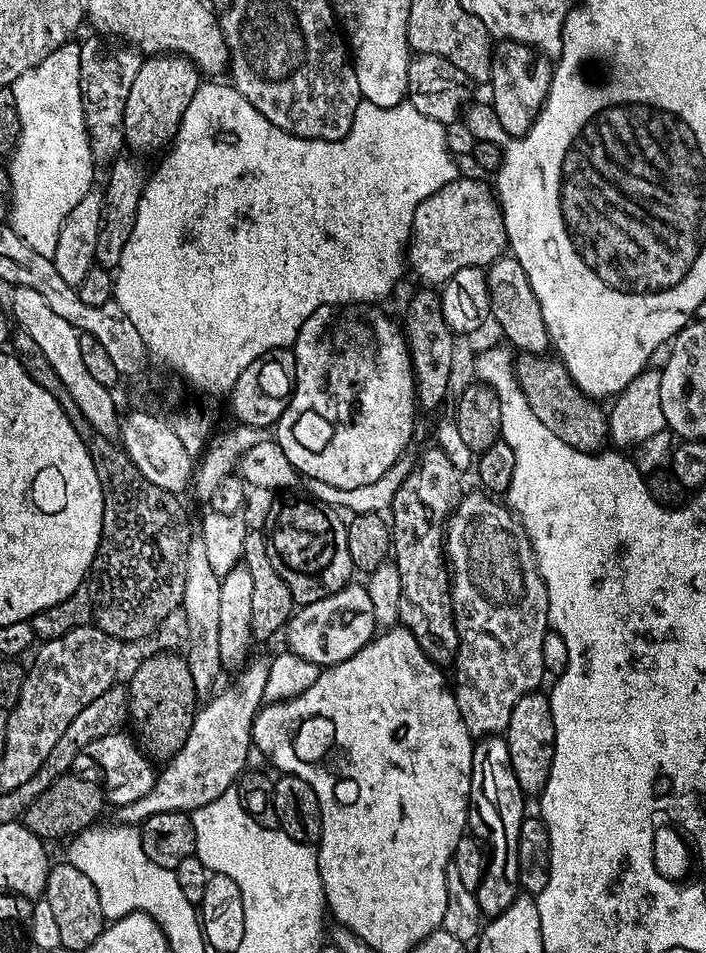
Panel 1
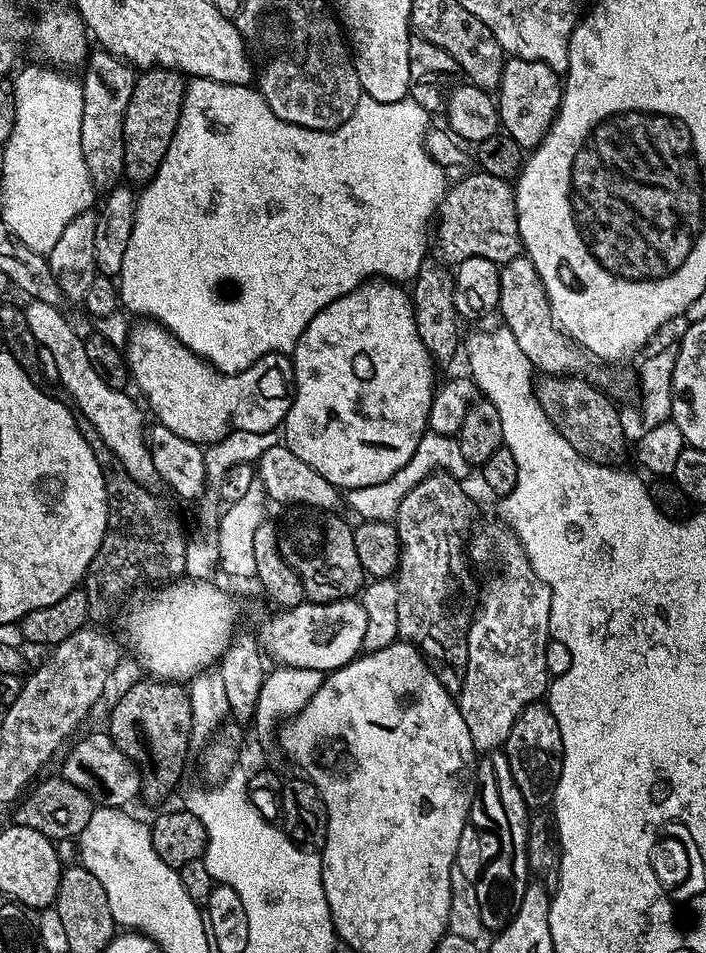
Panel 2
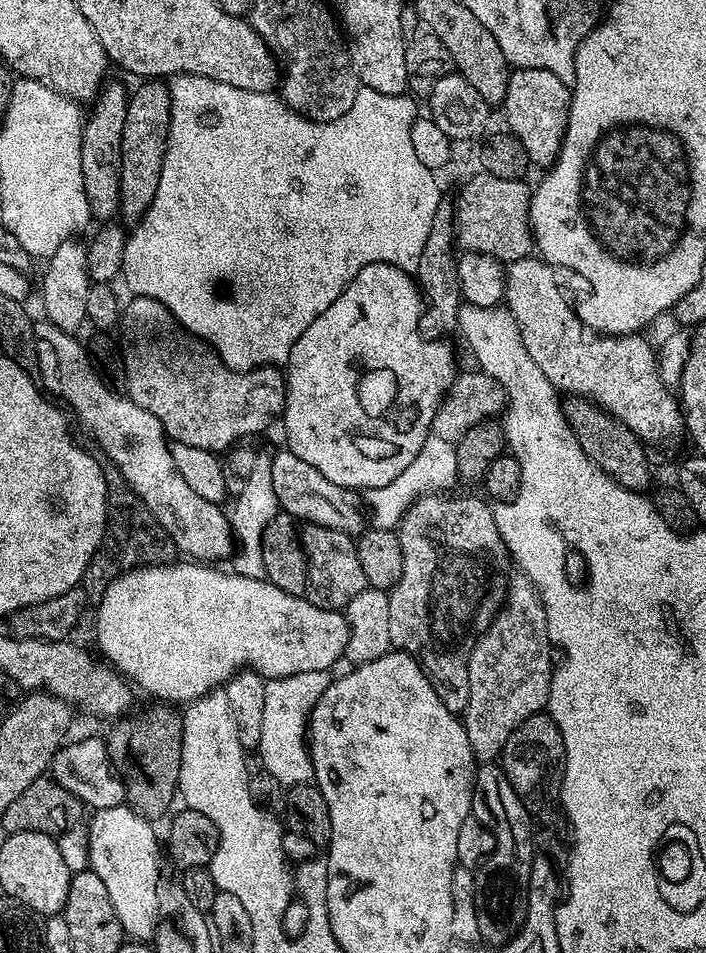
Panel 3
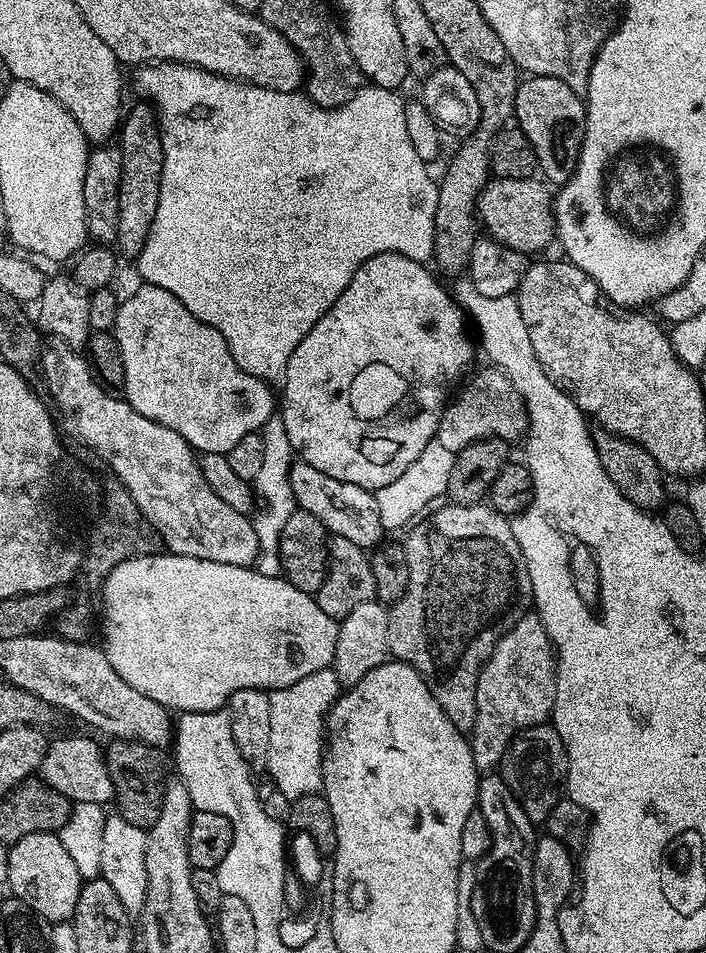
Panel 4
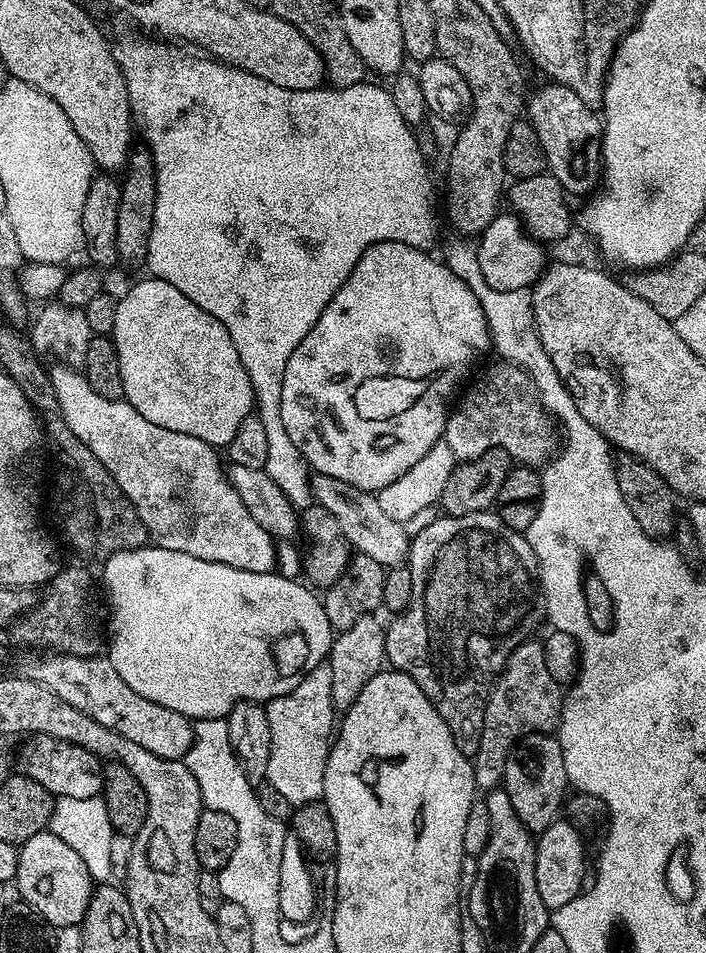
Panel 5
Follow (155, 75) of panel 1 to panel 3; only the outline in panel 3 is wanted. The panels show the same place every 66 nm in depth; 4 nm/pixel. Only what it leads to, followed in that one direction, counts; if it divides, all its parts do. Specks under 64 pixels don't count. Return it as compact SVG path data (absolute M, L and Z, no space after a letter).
M148 78L137 84L140 85L136 89L131 89L126 106L126 126L122 126L122 182L118 216L125 225L136 224L151 213L154 194L158 194L158 182L162 178L162 162L166 158L170 130L170 90L167 83L160 78Z

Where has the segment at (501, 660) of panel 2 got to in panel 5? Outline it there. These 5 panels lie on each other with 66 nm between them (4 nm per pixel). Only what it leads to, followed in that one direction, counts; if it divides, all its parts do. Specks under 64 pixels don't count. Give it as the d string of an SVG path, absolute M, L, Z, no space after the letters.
M529 638L510 654L504 668L488 689L488 700L484 704L482 738L478 742L476 755L471 757L476 787L491 790L501 787L504 767L510 750L516 743L535 732L555 733L560 727L560 707L564 704L562 684L554 680L543 658L543 643Z

